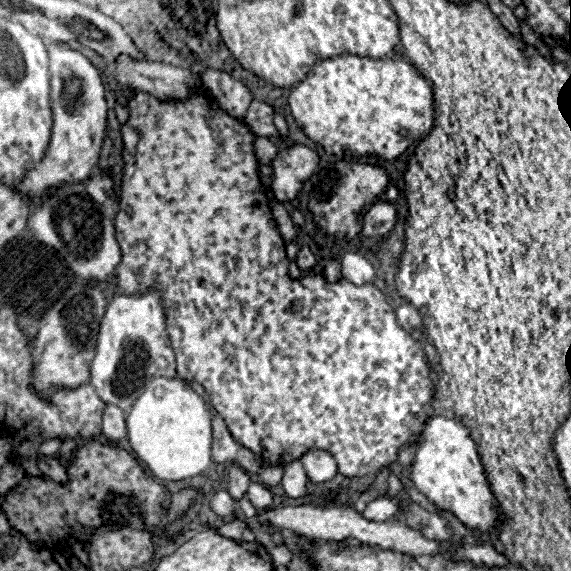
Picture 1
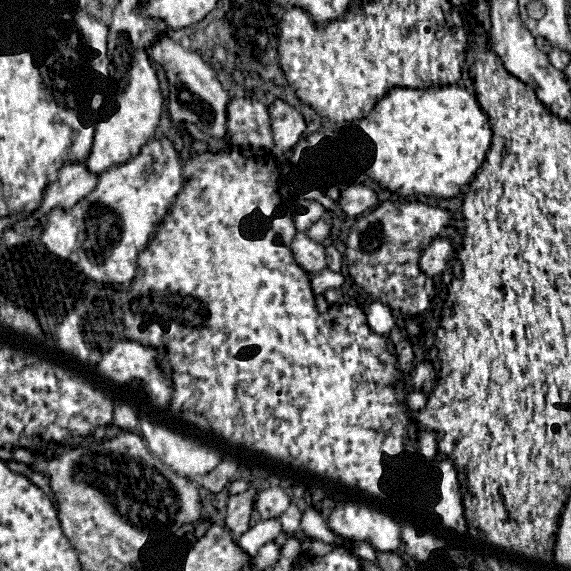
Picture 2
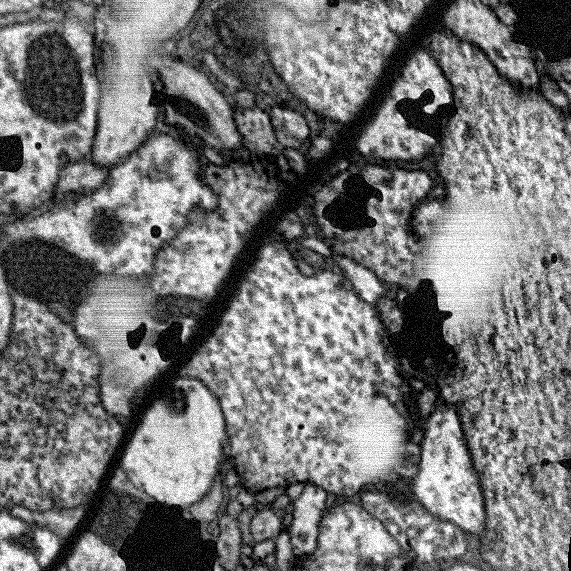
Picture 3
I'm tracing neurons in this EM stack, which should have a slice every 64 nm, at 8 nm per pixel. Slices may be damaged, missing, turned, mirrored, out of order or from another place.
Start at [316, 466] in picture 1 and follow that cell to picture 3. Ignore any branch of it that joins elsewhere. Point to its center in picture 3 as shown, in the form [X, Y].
[308, 509]

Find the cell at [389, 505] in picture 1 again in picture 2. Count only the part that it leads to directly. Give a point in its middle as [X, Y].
[362, 520]

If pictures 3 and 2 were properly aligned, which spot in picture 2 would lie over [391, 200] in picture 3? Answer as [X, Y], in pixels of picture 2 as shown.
[416, 234]

